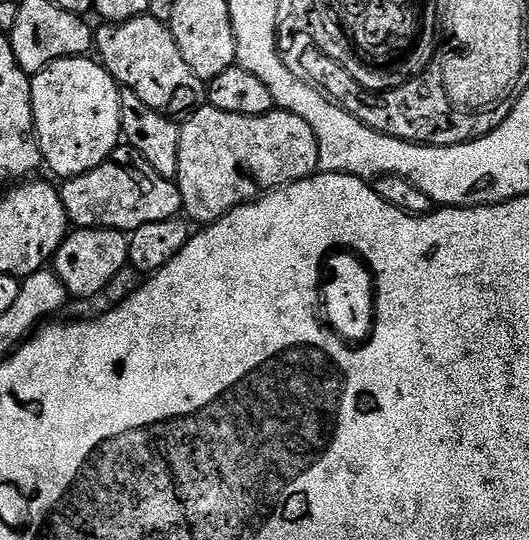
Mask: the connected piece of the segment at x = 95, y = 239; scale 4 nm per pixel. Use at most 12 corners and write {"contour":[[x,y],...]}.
{"contour":[[69,231],[54,257],[69,297],[99,297],[129,267],[128,236]]}

